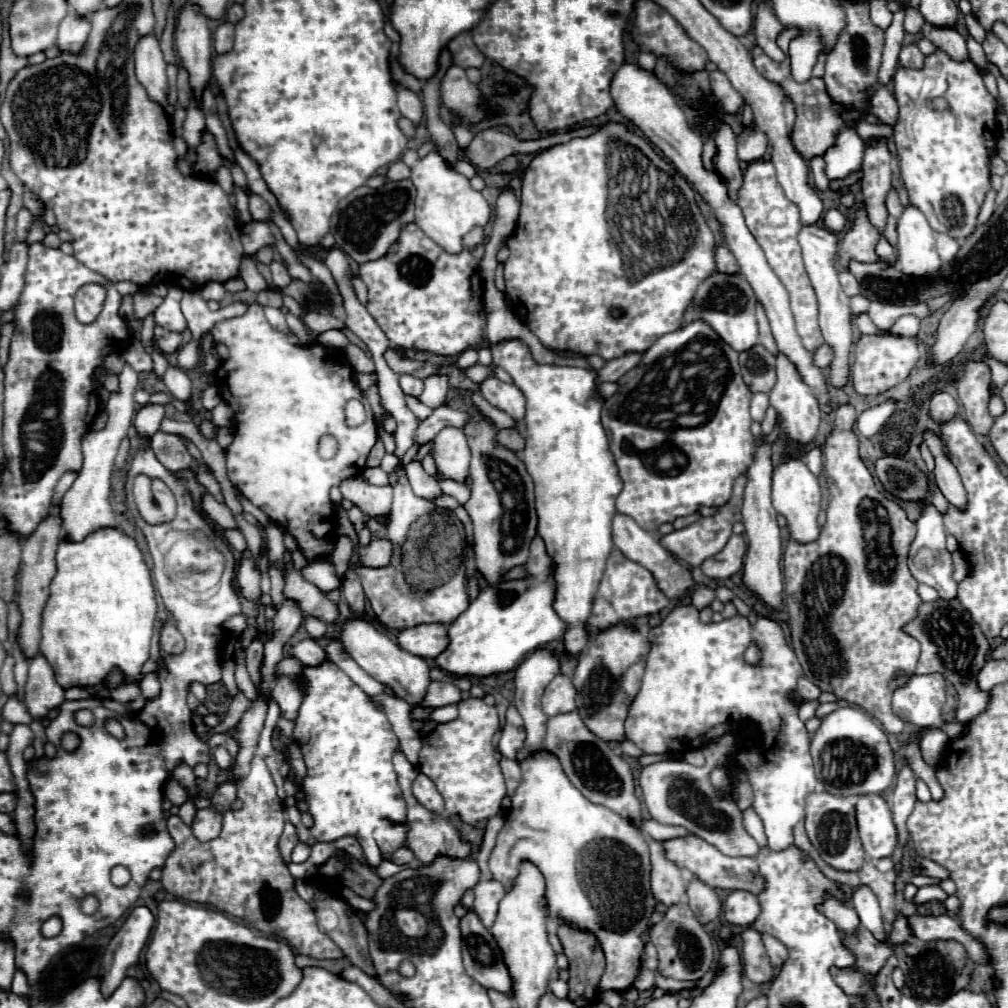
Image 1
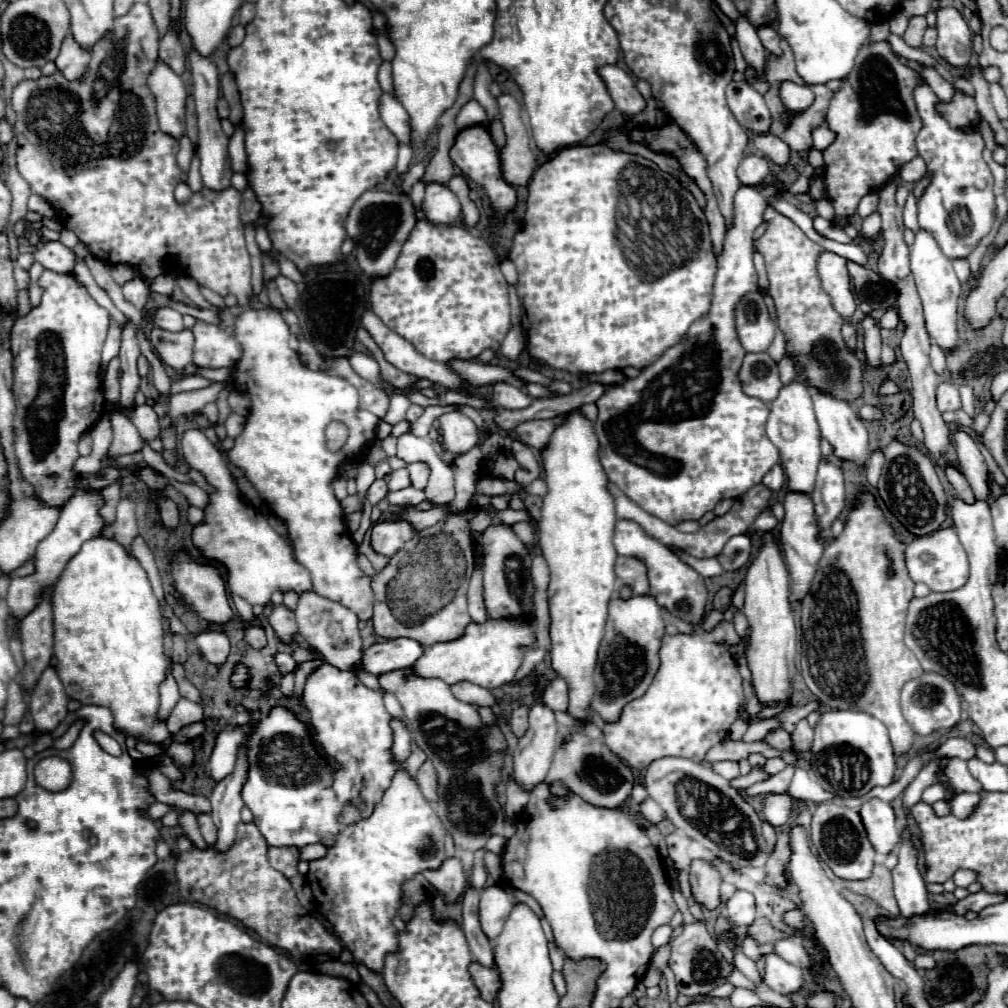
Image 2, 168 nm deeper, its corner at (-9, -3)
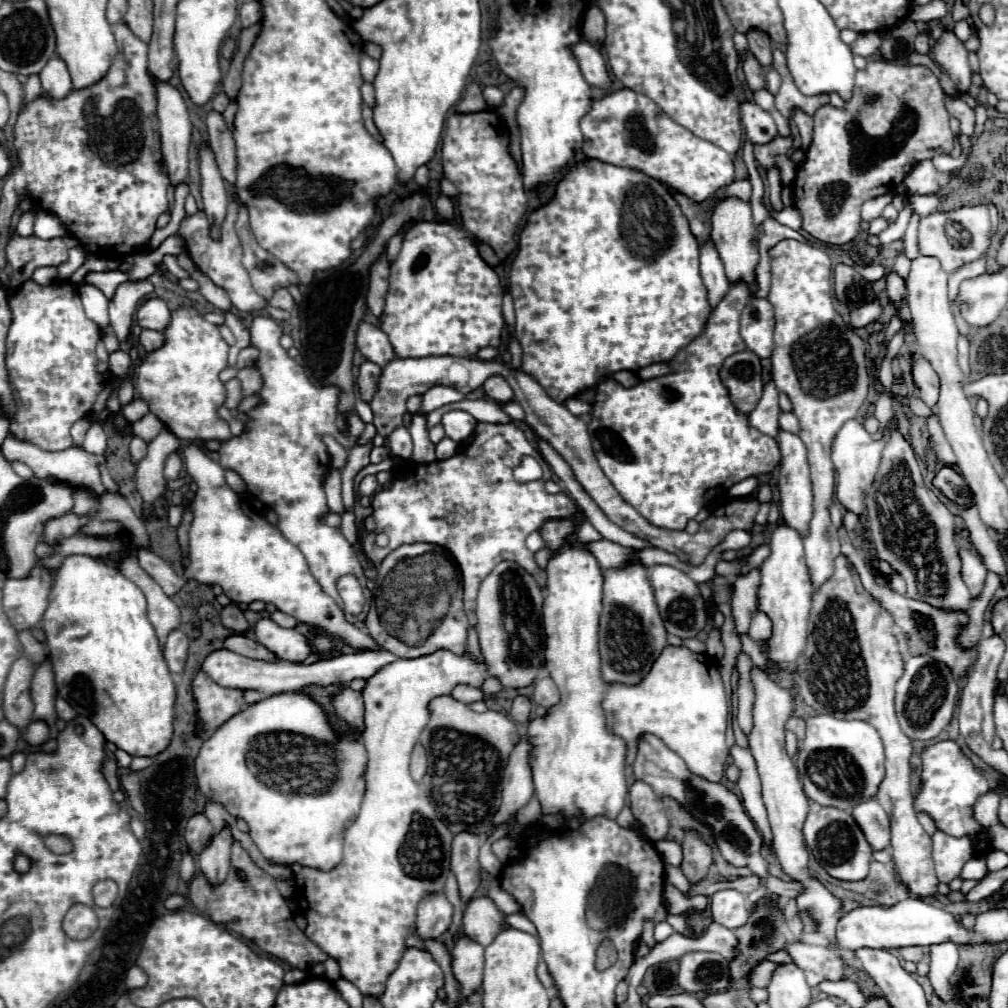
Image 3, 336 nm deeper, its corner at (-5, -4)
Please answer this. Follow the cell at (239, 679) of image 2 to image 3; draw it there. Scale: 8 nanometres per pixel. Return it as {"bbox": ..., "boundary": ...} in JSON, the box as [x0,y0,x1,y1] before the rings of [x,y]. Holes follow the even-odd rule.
{"bbox":[203,649,399,695],"boundary":[[[219,649],[203,661],[203,671],[221,687],[241,689],[241,691],[253,689],[253,691],[273,695],[273,693],[285,693],[285,691],[299,691],[307,685],[331,685],[331,683],[347,685],[349,681],[353,681],[357,677],[369,679],[377,671],[381,671],[385,665],[389,665],[397,659],[399,657],[387,649],[373,649],[373,651],[365,649],[365,651],[355,651],[351,655],[323,659],[313,665],[301,665],[301,663],[289,663],[289,661],[277,661],[275,665],[267,665],[265,661],[251,661],[247,657],[239,657],[237,653],[231,653],[229,649]]]}

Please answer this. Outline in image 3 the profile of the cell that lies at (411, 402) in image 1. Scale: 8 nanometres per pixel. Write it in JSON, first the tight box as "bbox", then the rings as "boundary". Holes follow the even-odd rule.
{"bbox":[441,411,477,443],"boundary":[[[449,411],[449,413],[443,415],[441,425],[445,427],[445,435],[451,441],[461,443],[461,441],[465,441],[473,433],[477,421],[469,413],[465,413],[465,411]]]}

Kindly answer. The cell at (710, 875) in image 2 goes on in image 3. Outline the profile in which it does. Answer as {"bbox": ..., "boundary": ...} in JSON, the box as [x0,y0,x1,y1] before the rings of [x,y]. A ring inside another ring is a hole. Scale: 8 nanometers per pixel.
{"bbox":[681,831,713,883],"boundary":[[[687,831],[683,841],[683,863],[681,863],[683,875],[691,883],[699,883],[707,877],[711,863],[713,863],[711,847],[705,845],[695,831]]]}

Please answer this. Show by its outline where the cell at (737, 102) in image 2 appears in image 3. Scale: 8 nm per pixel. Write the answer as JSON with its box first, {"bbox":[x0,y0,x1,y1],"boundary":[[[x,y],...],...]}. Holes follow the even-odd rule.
{"bbox":[739,99,777,145],"boundary":[[[743,99],[739,103],[739,115],[741,115],[745,135],[751,143],[765,145],[777,135],[777,125],[773,117],[765,109],[761,109],[757,103]]]}

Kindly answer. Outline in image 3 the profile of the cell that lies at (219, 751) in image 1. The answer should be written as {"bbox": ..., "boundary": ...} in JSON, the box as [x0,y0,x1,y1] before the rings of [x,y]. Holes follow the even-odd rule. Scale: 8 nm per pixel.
{"bbox":[195,693,367,871],"boundary":[[[279,693],[249,705],[207,737],[195,759],[195,777],[199,789],[211,801],[221,803],[231,815],[245,819],[251,839],[267,861],[277,865],[301,863],[327,871],[343,859],[343,833],[359,813],[365,793],[365,767],[367,751],[363,743],[349,735],[337,737],[317,703],[303,693]]]}

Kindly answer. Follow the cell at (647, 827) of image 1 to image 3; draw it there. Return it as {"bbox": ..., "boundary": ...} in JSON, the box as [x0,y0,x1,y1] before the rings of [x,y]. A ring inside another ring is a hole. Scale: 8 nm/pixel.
{"bbox":[655,839,683,867],"boundary":[[[663,839],[663,841],[657,841],[655,847],[657,847],[659,855],[663,857],[663,861],[665,861],[667,865],[681,867],[681,861],[683,861],[683,849],[681,849],[681,843]]]}

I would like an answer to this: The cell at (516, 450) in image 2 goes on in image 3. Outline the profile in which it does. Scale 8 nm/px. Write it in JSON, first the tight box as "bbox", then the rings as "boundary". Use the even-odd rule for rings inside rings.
{"bbox":[363,423,579,625],"boundary":[[[477,423],[475,439],[469,445],[463,445],[453,457],[433,461],[431,465],[401,465],[393,485],[373,495],[371,507],[377,527],[373,533],[363,537],[365,555],[375,563],[375,567],[379,567],[381,561],[403,543],[427,541],[447,547],[463,573],[465,613],[469,625],[477,623],[475,601],[479,583],[499,561],[515,561],[523,565],[523,569],[527,569],[535,581],[545,587],[545,571],[537,567],[533,553],[525,547],[525,539],[529,533],[539,531],[547,517],[579,517],[579,509],[567,495],[547,495],[543,479],[531,483],[515,481],[513,467],[523,455],[537,459],[545,469],[545,475],[551,475],[545,459],[525,439],[519,427],[513,423]],[[377,533],[385,533],[389,537],[387,547],[375,545]]]}

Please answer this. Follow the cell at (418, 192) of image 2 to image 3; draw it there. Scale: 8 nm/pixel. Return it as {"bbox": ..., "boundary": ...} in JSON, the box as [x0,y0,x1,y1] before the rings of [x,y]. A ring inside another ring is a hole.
{"bbox":[387,227,407,263],"boundary":[[[405,227],[403,231],[399,231],[399,233],[395,233],[395,235],[389,239],[389,243],[387,243],[387,255],[389,255],[389,261],[391,261],[391,263],[395,261],[399,249],[401,249],[401,243],[403,243],[403,237],[405,237],[405,231],[407,231],[407,227]]]}

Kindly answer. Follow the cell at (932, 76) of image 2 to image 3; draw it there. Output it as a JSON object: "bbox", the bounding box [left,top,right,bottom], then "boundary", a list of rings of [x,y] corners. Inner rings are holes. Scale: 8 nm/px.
{"bbox":[943,95,975,137],"boundary":[[[943,95],[943,101],[945,101],[947,111],[961,121],[961,131],[965,135],[973,137],[973,125],[975,125],[975,113],[973,113],[973,109],[967,103],[963,103],[961,99],[953,97],[953,95]]]}

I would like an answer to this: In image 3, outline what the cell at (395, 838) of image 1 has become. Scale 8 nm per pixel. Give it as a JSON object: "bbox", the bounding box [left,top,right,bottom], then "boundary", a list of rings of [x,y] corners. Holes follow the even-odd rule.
{"bbox":[295,649,487,997],"boundary":[[[439,649],[435,653],[429,653],[429,655],[423,655],[423,657],[417,657],[417,659],[399,659],[387,667],[383,667],[379,673],[375,673],[375,677],[367,679],[367,687],[363,689],[363,697],[365,697],[365,731],[361,733],[361,741],[369,753],[369,763],[367,763],[367,771],[365,771],[365,781],[367,781],[367,791],[365,791],[365,797],[363,797],[363,805],[361,805],[361,811],[359,811],[359,817],[347,827],[345,831],[345,853],[343,853],[343,861],[333,867],[331,871],[321,871],[321,869],[313,869],[313,867],[303,867],[297,875],[295,875],[295,887],[297,887],[297,895],[299,895],[299,903],[301,903],[301,909],[303,909],[303,915],[307,919],[307,929],[305,929],[305,935],[317,943],[329,957],[337,959],[339,961],[339,967],[341,967],[341,975],[343,979],[351,981],[355,987],[361,989],[363,995],[375,995],[379,997],[385,989],[385,981],[387,977],[391,975],[391,971],[395,969],[395,965],[399,963],[399,957],[403,955],[403,949],[405,949],[405,939],[411,935],[411,929],[415,925],[415,917],[417,917],[417,905],[421,901],[421,897],[427,893],[427,891],[441,891],[443,885],[445,885],[445,877],[449,873],[449,857],[451,857],[451,841],[453,841],[453,833],[447,829],[447,825],[443,821],[439,821],[437,813],[435,813],[435,807],[431,805],[431,801],[427,801],[427,795],[421,793],[421,785],[415,783],[411,779],[411,773],[409,773],[409,759],[411,759],[411,753],[413,753],[413,747],[419,739],[419,733],[421,729],[427,725],[429,721],[429,713],[427,713],[427,703],[431,701],[431,697],[439,697],[439,695],[447,695],[453,691],[455,685],[459,683],[467,683],[471,687],[477,687],[481,689],[483,681],[485,681],[485,675],[487,675],[487,663],[483,657],[475,659],[471,657],[469,653],[463,653],[463,655],[455,655],[451,651],[445,651],[445,649]]]}

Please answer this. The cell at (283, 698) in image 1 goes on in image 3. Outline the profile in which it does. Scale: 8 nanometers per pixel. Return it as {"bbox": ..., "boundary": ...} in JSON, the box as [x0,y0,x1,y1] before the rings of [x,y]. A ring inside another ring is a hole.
{"bbox":[225,635,277,661],"boundary":[[[233,635],[225,641],[225,647],[233,653],[239,653],[243,657],[249,657],[249,659],[257,659],[257,661],[277,661],[277,655],[273,651],[269,651],[267,647],[263,647],[261,643],[249,639],[247,635]]]}

